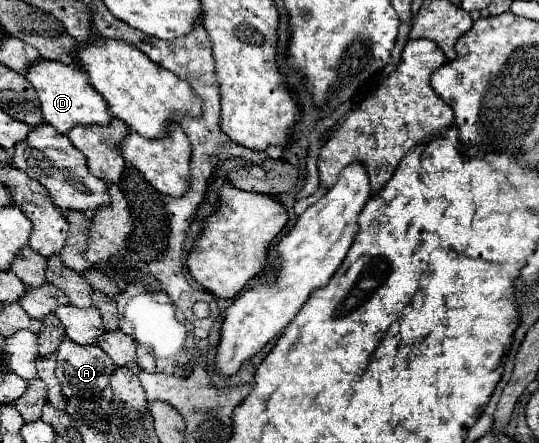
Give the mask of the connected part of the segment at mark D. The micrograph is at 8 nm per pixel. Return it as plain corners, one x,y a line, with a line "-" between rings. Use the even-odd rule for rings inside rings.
36,60
26,68
24,76
38,94
44,122
54,126
60,134
66,134
74,124
108,124
112,120
104,98
88,84
86,74
78,66

